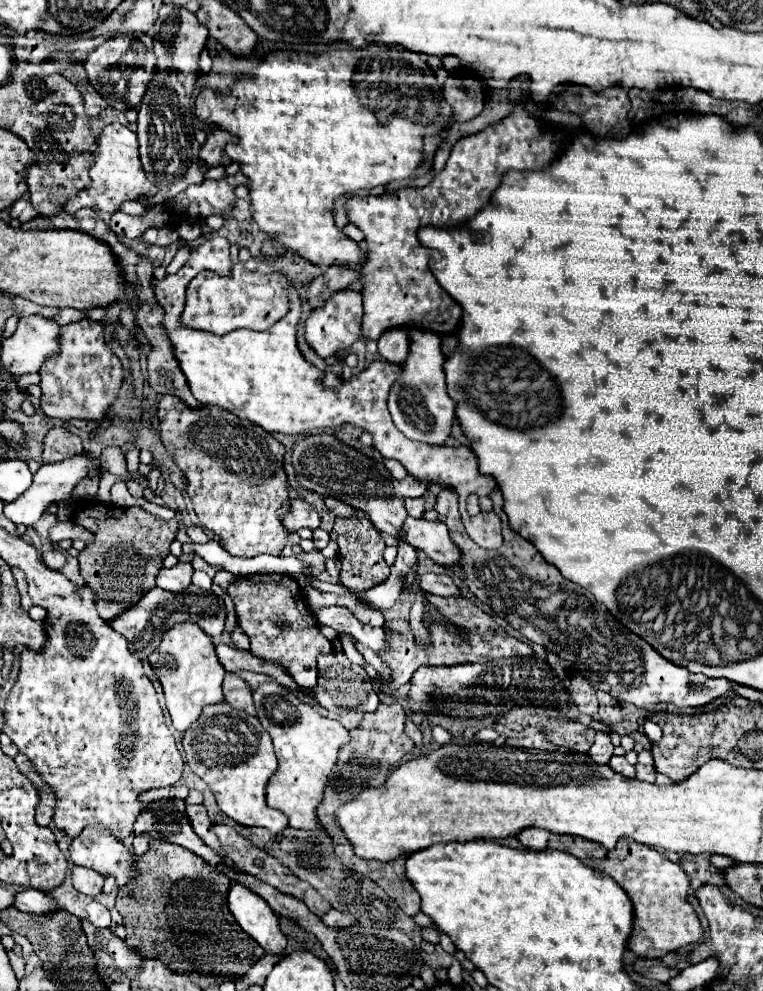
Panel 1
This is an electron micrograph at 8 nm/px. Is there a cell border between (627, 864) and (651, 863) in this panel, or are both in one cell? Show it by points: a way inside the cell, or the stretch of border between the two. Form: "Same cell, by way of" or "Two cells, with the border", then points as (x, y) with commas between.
Same cell, by way of (639, 866)

